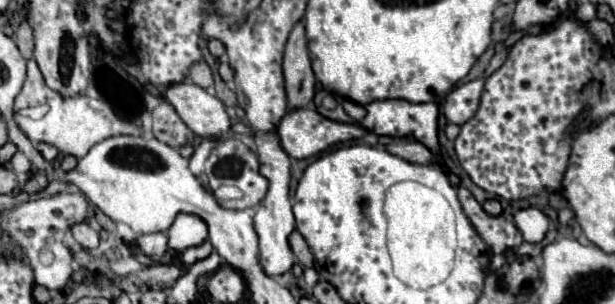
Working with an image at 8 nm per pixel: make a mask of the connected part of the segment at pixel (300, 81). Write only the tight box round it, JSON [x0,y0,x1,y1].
[283,21,315,107]

